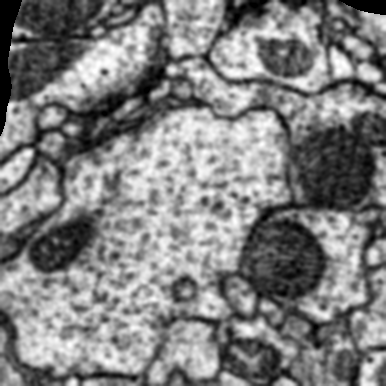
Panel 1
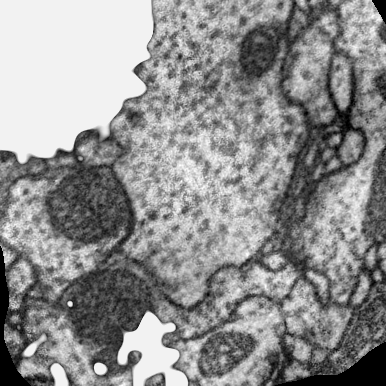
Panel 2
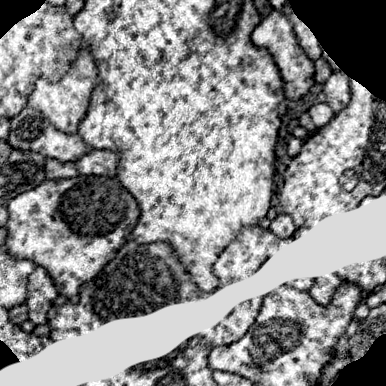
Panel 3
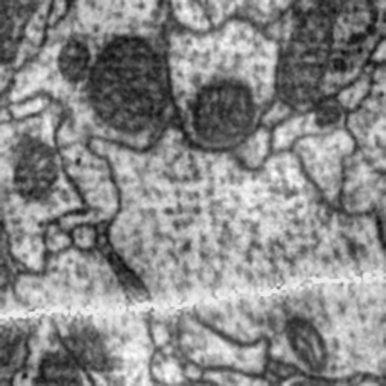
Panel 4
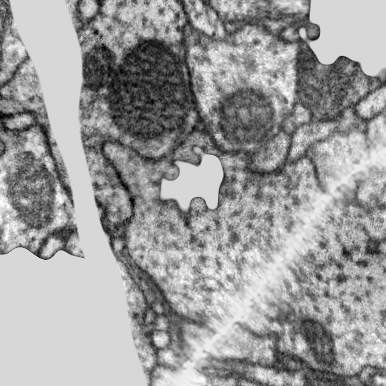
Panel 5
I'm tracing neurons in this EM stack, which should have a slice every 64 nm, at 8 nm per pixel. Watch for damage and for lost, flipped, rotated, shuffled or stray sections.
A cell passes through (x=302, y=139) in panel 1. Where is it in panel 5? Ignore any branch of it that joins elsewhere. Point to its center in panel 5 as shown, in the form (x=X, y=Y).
(x=129, y=76)

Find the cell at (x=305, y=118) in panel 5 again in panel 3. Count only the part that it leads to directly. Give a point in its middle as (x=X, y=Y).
(x=55, y=169)

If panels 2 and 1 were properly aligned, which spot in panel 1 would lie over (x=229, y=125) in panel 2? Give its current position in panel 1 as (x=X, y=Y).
(x=120, y=218)

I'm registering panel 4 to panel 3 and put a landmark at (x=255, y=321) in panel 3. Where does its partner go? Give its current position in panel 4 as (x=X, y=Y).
(x=58, y=157)

